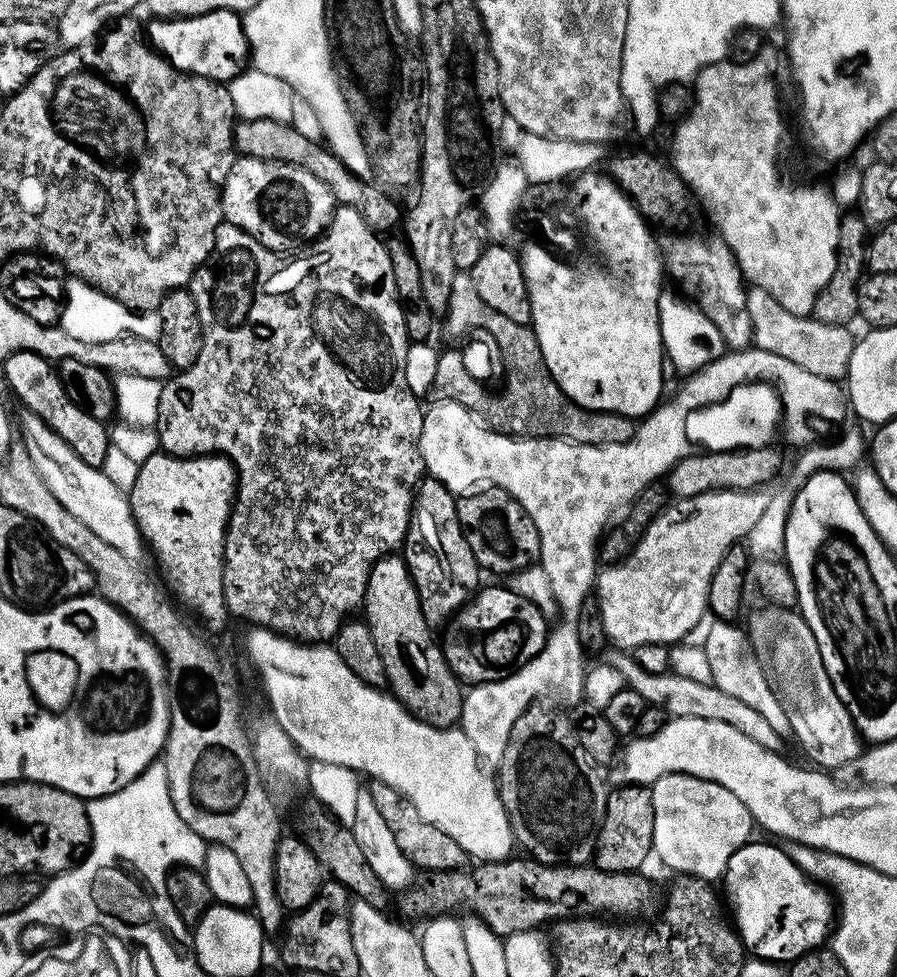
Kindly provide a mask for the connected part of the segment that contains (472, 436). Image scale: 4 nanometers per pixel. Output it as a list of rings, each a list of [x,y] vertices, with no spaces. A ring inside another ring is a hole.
[[[749,346],[743,351],[729,351],[719,356],[707,368],[693,372],[688,380],[676,393],[672,400],[665,399],[663,403],[652,409],[636,425],[636,435],[631,436],[624,444],[610,446],[594,446],[593,444],[574,444],[570,440],[559,438],[517,438],[504,436],[489,428],[473,416],[466,406],[456,401],[437,398],[432,405],[427,405],[420,434],[420,460],[423,467],[428,467],[427,475],[441,482],[452,480],[488,480],[489,485],[509,492],[512,497],[524,507],[525,514],[534,522],[540,539],[540,558],[538,567],[544,571],[550,580],[550,590],[554,590],[554,598],[558,605],[560,625],[553,627],[548,634],[544,649],[533,660],[509,672],[500,680],[477,684],[467,689],[460,715],[459,727],[464,729],[466,738],[474,746],[477,757],[481,761],[499,761],[504,753],[506,742],[510,738],[510,730],[514,722],[526,709],[533,707],[543,696],[560,696],[559,703],[564,706],[575,706],[585,699],[584,666],[585,651],[582,649],[576,633],[579,610],[592,592],[592,583],[596,580],[596,560],[598,564],[598,545],[602,537],[617,522],[623,521],[629,508],[647,488],[657,483],[656,479],[667,477],[672,467],[689,455],[690,443],[686,436],[686,416],[693,408],[705,407],[707,404],[718,403],[727,398],[735,384],[749,384],[752,381],[764,381],[775,388],[781,398],[783,408],[783,423],[796,428],[803,422],[804,416],[816,416],[828,422],[841,423],[845,417],[846,404],[843,387],[832,379],[821,378],[810,370],[802,370],[795,362],[786,362],[786,358],[778,358],[778,354],[770,354],[770,350],[762,350]]]

